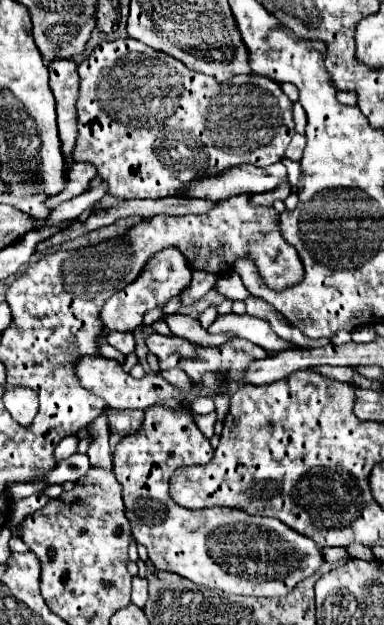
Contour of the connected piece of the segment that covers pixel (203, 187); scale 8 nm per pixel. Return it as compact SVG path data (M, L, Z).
M282 163L270 165L266 169L240 165L236 169L224 171L224 175L216 175L216 181L202 179L202 181L192 183L186 197L224 201L224 199L238 197L238 195L274 191L274 187L282 183L288 183L288 173Z

